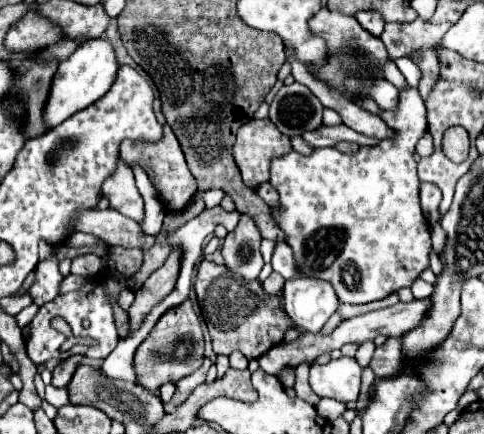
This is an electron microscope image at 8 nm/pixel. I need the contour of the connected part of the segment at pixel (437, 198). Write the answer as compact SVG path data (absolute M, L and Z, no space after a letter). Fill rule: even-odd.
M421 182L419 186L419 194L421 194L421 208L427 216L429 222L435 222L439 220L439 202L441 202L441 192L435 184L429 184L429 182Z

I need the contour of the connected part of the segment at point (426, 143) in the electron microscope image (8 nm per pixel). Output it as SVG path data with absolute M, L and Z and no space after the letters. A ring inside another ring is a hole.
M429 132L423 134L423 138L417 142L417 154L419 156L429 156L433 152L433 138Z

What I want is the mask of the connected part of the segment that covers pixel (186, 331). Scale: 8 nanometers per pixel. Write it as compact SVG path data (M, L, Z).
M187 298L183 304L169 308L149 332L149 336L141 342L133 356L133 368L137 374L137 384L155 392L165 382L177 382L183 376L195 372L203 362L203 332L201 322L191 308L191 300Z

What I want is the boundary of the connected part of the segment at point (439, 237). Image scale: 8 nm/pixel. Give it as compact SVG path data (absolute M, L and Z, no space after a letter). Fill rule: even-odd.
M439 222L431 224L431 238L433 238L433 248L439 254L443 250L443 244L445 244L445 234L443 234L443 228L441 228Z

